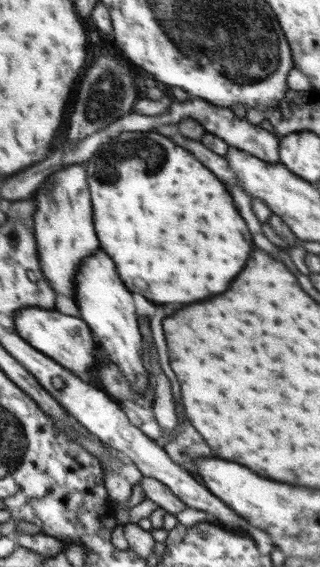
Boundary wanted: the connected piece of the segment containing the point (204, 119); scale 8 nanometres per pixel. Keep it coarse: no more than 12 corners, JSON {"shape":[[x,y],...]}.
{"shape":[[195,97],[173,102],[228,147],[279,164],[278,137]]}

